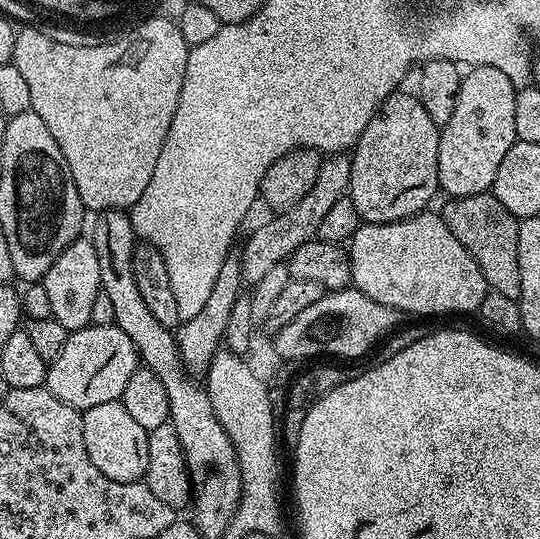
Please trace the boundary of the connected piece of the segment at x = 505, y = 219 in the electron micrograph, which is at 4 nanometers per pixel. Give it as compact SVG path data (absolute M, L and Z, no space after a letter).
M487 191L470 197L449 198L442 210L445 225L462 241L466 253L474 257L482 277L491 290L503 293L505 297L519 300L522 289L522 273L518 273L518 229L519 222L515 215L498 201L498 197Z

